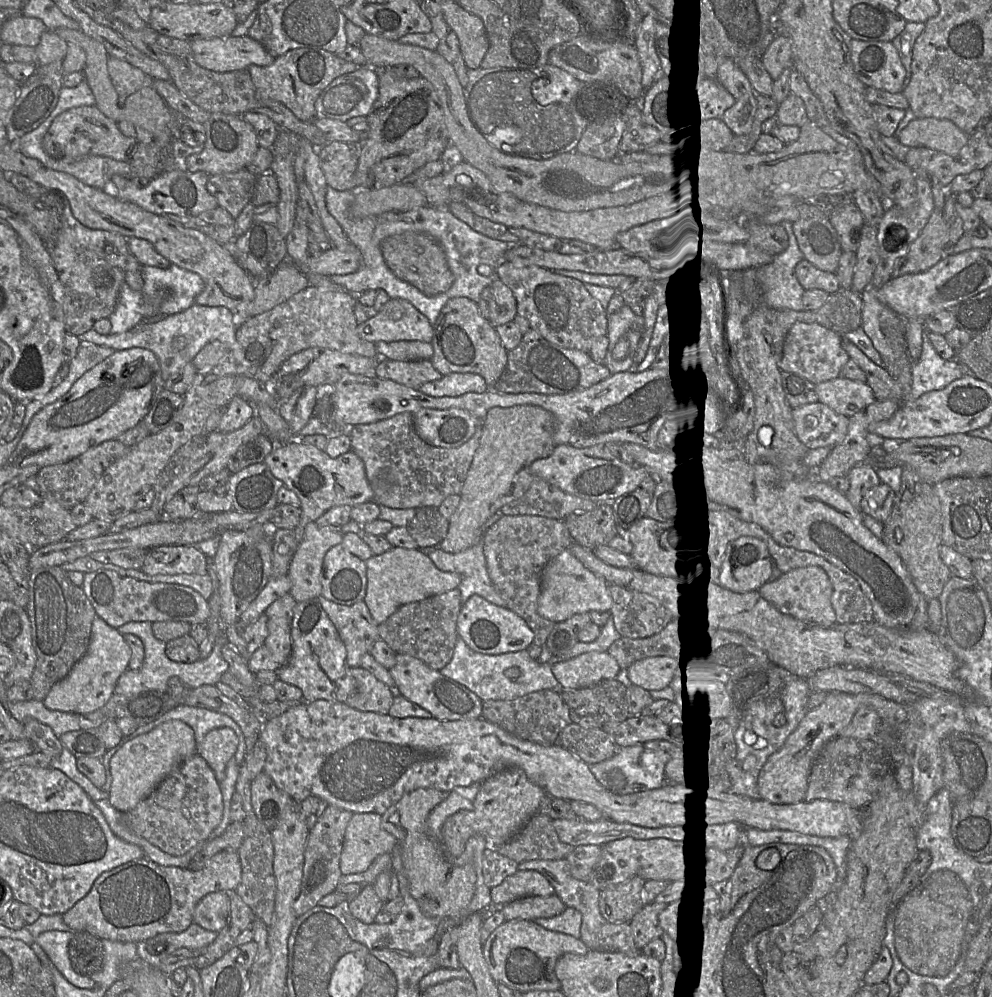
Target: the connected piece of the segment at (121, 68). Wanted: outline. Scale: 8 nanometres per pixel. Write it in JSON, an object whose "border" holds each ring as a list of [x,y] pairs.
{"border":[[[109,55],[107,67],[112,84],[119,95],[120,107],[124,106],[127,96],[151,84],[151,79],[141,69],[114,56]]]}

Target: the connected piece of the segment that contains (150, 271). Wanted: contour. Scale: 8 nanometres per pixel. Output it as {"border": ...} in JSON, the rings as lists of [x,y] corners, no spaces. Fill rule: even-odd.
{"border":[[[174,264],[167,268],[142,266],[140,273],[143,278],[141,290],[131,289],[126,282],[120,286],[116,307],[108,317],[111,323],[110,334],[128,331],[144,318],[183,312],[195,303],[195,298],[204,289],[204,281],[201,276]]]}

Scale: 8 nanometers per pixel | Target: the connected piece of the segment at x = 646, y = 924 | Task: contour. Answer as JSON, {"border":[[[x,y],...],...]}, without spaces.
{"border":[[[656,902],[645,904],[629,922],[635,945],[639,950],[651,940],[661,937],[662,929],[658,916],[665,906],[665,903]]]}

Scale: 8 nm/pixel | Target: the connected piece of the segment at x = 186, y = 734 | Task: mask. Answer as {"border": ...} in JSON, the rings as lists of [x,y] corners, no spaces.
{"border":[[[180,720],[164,722],[151,731],[128,741],[110,759],[112,785],[108,800],[121,811],[133,809],[147,798],[159,783],[184,759],[195,754],[194,731]]]}

